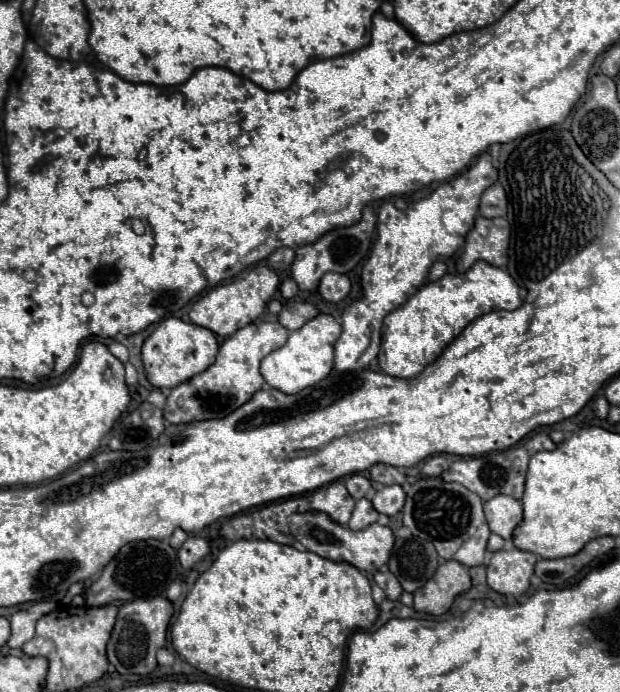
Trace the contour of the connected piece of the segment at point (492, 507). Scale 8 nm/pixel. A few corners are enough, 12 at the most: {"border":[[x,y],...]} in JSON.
{"border":[[511,496],[483,504],[489,528],[511,542],[523,506]]}

